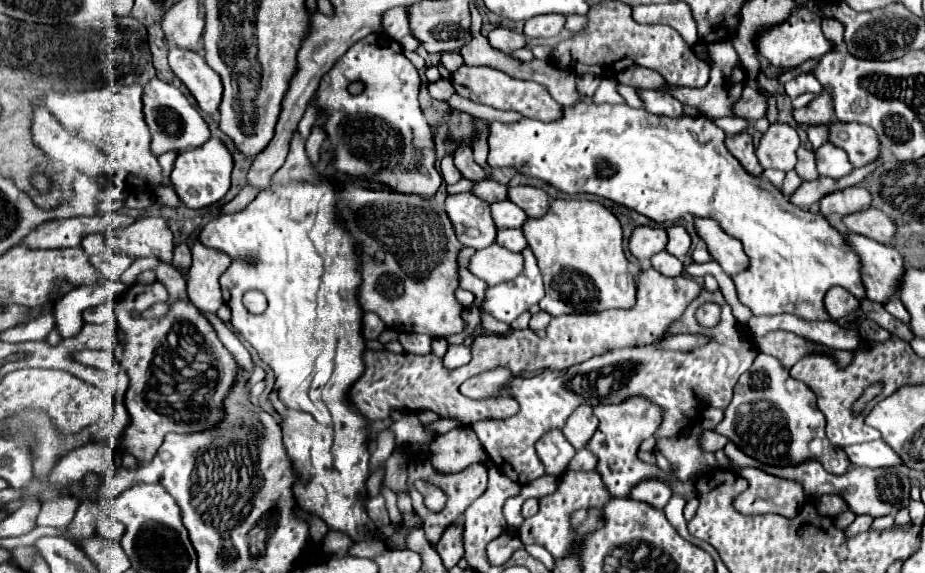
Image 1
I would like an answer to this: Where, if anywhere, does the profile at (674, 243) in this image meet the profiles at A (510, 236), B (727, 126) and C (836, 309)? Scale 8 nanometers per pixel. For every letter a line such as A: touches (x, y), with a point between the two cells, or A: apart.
A: apart
B: apart
C: apart

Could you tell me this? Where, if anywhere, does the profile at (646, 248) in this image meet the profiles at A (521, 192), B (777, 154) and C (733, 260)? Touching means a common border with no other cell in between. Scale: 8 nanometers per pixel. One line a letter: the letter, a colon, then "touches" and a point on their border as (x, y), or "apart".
A: apart
B: apart
C: apart

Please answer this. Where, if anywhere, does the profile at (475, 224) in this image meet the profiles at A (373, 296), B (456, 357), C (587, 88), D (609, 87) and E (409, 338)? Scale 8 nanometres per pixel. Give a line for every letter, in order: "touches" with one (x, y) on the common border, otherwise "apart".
A: touches (452, 227)
B: apart
C: apart
D: apart
E: apart

